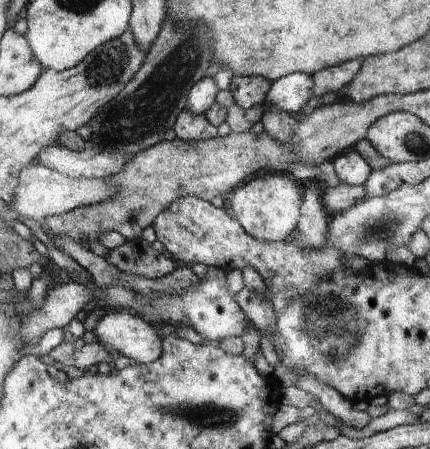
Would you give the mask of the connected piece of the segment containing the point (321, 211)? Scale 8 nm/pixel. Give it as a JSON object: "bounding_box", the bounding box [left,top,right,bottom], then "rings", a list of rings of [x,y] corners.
{"bounding_box":[293,179,331,248],"rings":[[[316,179],[306,182],[304,192],[307,192],[302,205],[302,216],[299,218],[299,232],[293,238],[301,242],[303,248],[325,248],[325,234],[329,230],[331,215],[323,204],[325,183]]]}

